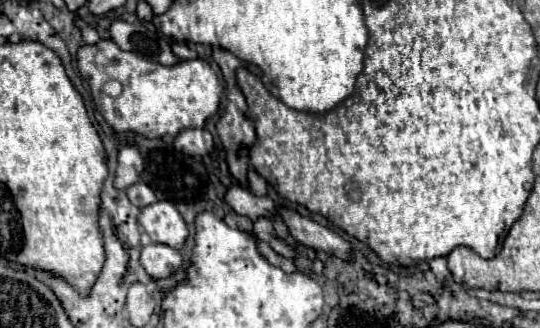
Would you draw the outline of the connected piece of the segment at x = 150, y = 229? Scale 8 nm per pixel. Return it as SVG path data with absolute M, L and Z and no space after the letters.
M158 201L142 209L138 223L154 243L164 243L182 249L188 237L188 227L178 209L170 201Z

